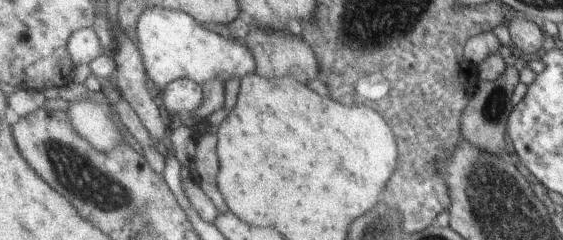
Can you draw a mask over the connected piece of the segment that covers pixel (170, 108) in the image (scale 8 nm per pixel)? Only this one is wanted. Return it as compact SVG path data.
M182 77L167 84L161 91L163 110L176 116L179 111L196 111L204 102L204 87L193 78Z

